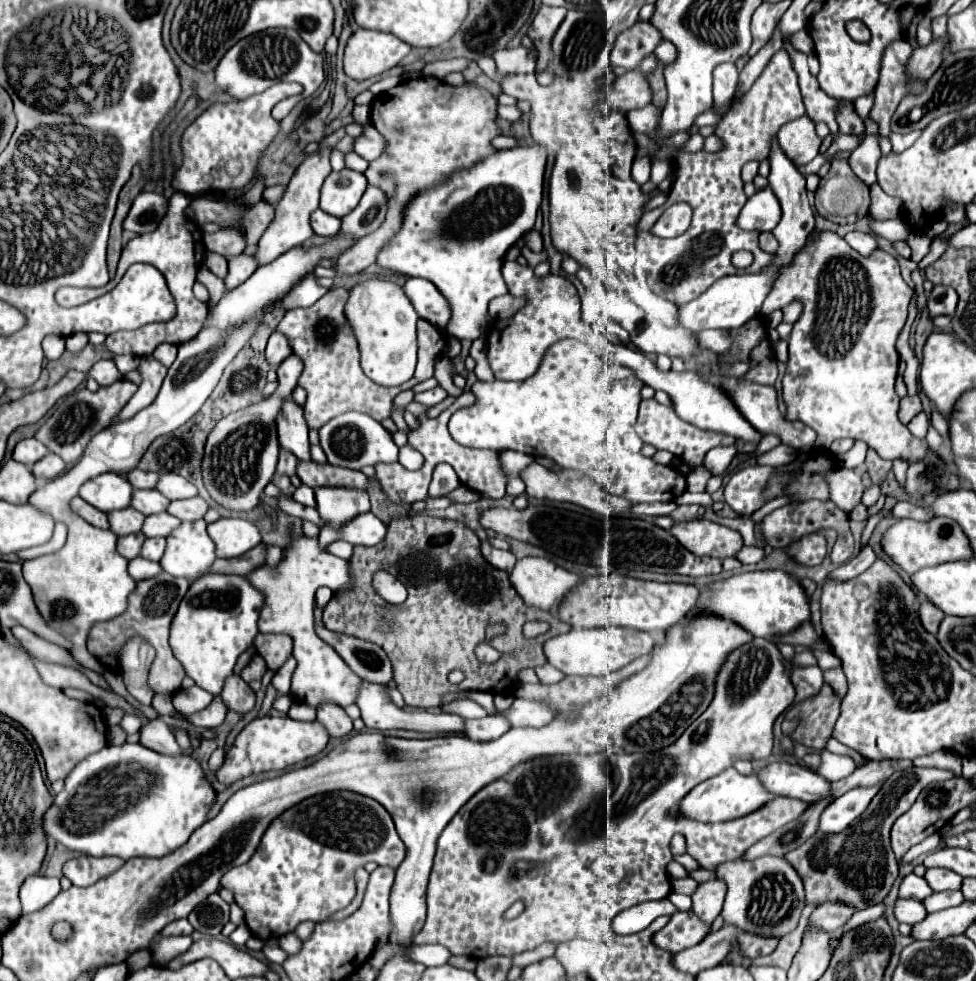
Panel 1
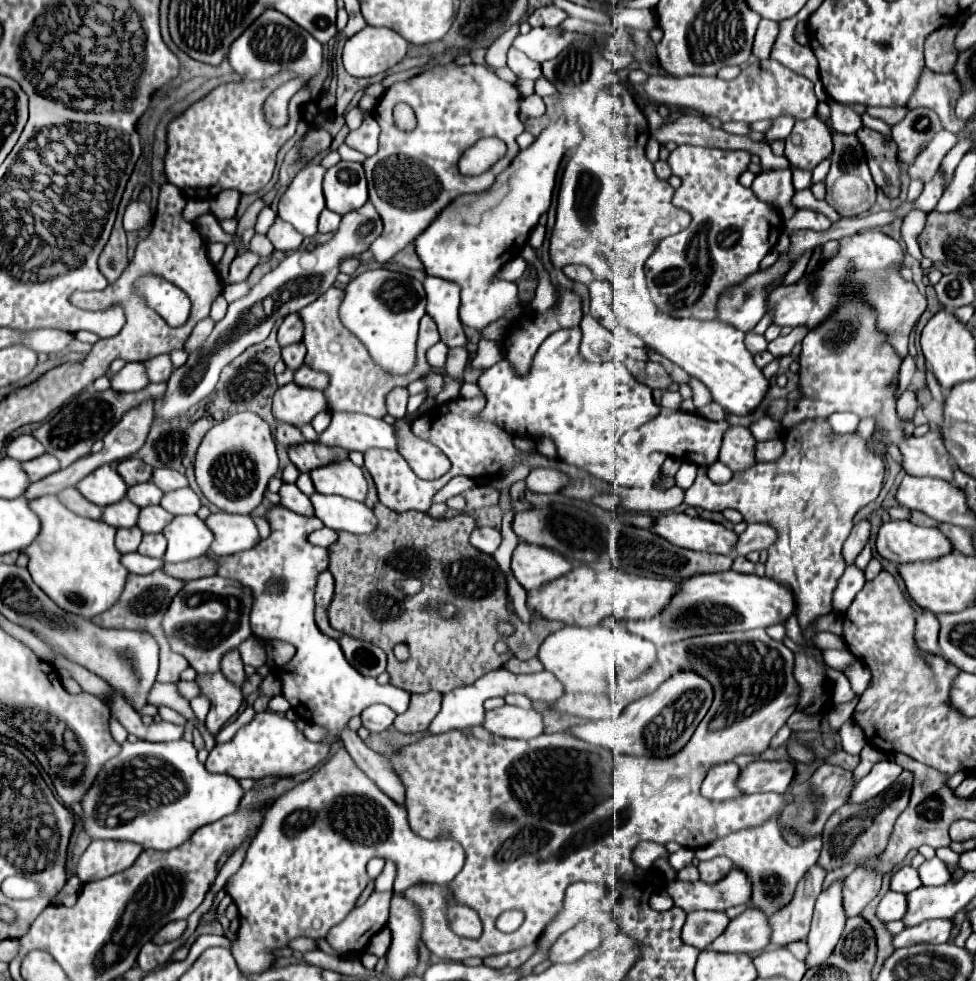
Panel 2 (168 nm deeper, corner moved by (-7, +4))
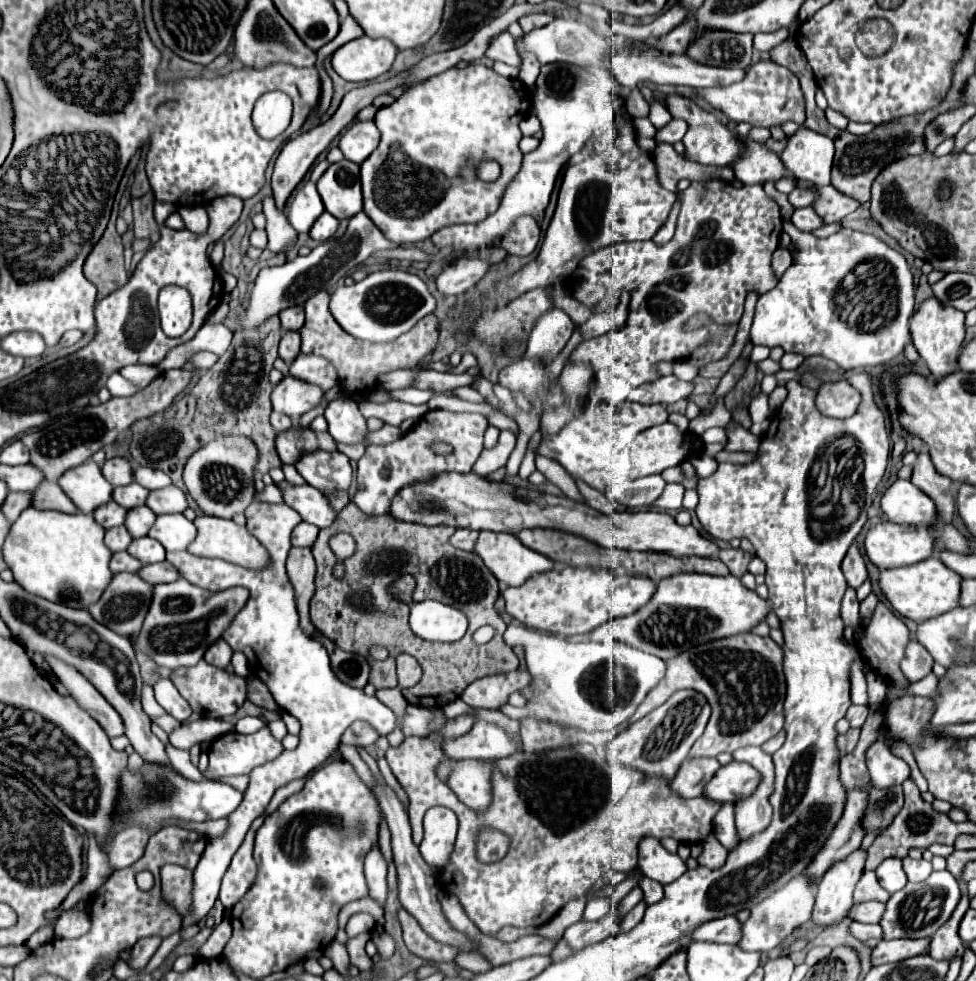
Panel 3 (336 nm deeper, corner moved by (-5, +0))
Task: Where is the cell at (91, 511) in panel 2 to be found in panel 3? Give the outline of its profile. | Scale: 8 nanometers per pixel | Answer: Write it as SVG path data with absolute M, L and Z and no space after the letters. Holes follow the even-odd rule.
M42 480L40 486L32 492L32 506L34 508L50 508L50 510L62 510L66 514L76 514L78 508L72 504L72 500L62 492L62 488L56 482Z

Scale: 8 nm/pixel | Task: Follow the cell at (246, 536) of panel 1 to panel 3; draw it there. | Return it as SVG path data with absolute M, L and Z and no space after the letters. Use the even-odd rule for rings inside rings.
M196 516L194 526L198 530L194 542L188 546L188 552L194 556L204 556L204 558L220 558L250 570L262 570L270 564L270 556L266 552L266 548L254 538L250 536L250 532L246 532L244 526L238 526L234 520L224 520L224 518L216 518L216 516Z

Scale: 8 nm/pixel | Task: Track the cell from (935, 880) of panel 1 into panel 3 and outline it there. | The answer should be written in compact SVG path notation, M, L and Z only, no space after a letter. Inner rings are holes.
M904 858L904 872L908 876L910 882L920 882L926 880L926 876L930 876L932 872L932 864L926 860L912 860L912 858Z

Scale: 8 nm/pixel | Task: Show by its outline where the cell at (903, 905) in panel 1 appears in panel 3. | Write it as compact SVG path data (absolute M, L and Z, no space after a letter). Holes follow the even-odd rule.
M860 902L860 904L854 904L848 912L848 918L856 920L856 922L878 922L882 918L882 912L884 912L884 904L878 904L878 902Z

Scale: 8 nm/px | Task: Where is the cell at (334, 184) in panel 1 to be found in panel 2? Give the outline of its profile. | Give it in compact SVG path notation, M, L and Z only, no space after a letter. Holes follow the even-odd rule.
M338 162L328 168L324 176L324 196L326 208L336 214L348 214L364 206L368 200L368 184L362 164Z

